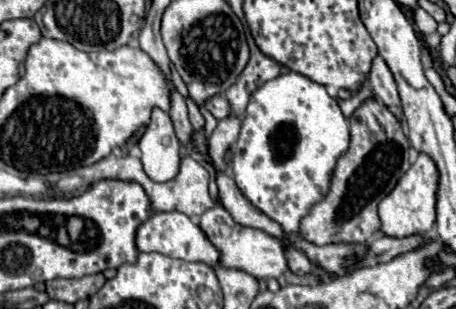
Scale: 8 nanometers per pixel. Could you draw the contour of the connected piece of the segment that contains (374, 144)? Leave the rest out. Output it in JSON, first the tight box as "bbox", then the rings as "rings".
{"bbox":[300,97,410,245],"rings":[[[376,97],[366,99],[348,119],[350,145],[336,161],[330,189],[324,201],[312,205],[304,221],[300,221],[300,237],[314,245],[330,243],[364,243],[380,229],[378,203],[410,169],[410,141],[402,121]]]}

